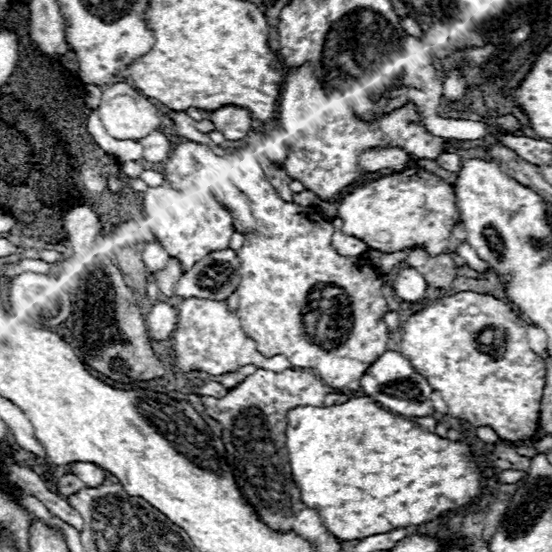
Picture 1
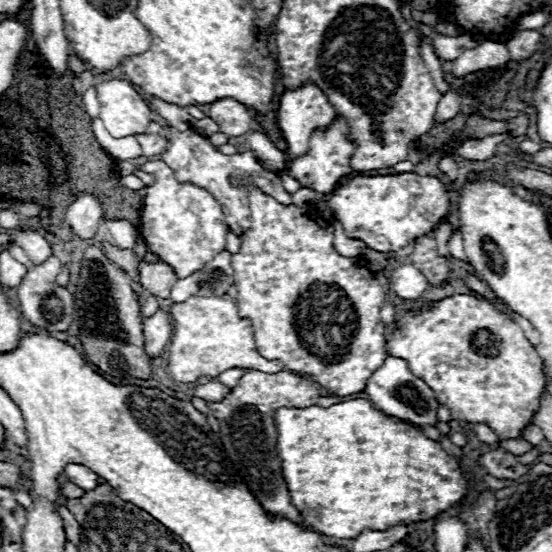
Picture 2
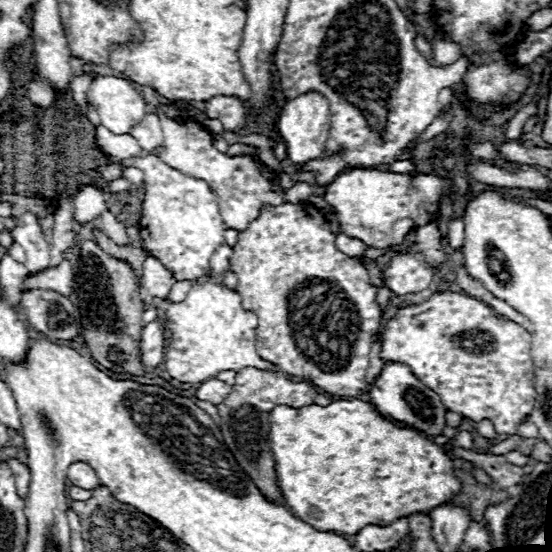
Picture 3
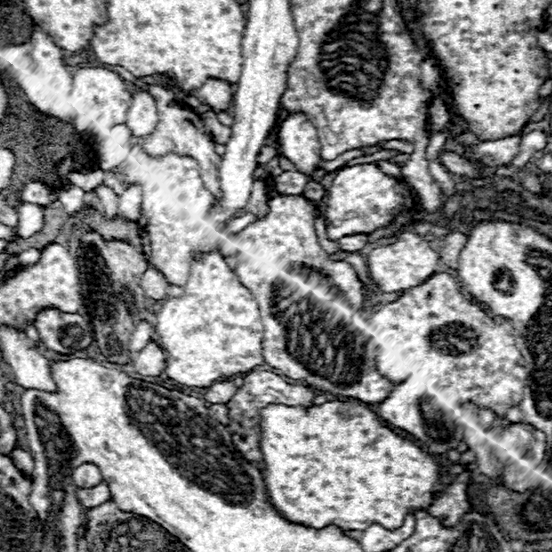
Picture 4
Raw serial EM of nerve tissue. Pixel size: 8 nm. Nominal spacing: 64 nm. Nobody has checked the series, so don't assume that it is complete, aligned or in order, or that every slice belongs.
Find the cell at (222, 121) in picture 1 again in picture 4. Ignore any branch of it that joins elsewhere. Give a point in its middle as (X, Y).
(217, 93)

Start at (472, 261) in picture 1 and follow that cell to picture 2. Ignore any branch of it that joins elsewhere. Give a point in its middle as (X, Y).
(455, 244)

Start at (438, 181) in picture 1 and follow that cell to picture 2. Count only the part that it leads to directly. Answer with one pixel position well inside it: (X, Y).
(386, 212)

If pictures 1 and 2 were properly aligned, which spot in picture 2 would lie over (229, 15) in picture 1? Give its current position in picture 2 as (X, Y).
(227, 12)

